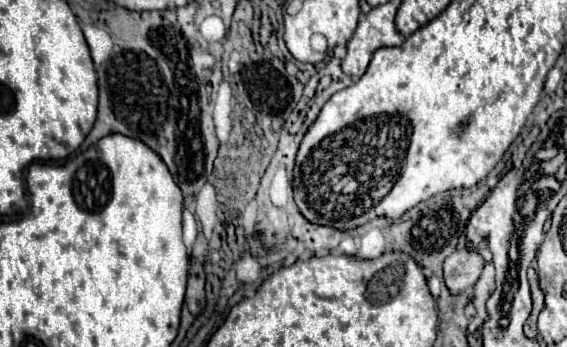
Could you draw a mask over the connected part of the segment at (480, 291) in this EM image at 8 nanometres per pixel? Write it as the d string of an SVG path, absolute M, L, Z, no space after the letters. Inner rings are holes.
M485 261L483 265L483 271L473 287L473 305L475 305L475 315L471 317L471 323L469 323L469 331L477 331L481 327L481 323L485 321L485 299L489 299L489 295L493 293L493 263L491 261Z

